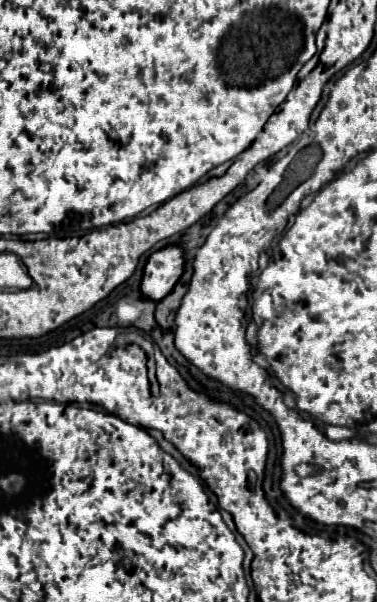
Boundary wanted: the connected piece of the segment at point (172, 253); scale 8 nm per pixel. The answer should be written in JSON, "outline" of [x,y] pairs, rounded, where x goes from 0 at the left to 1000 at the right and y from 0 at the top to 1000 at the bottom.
{"outline":[[[454,405],[406,419],[395,425],[385,458],[374,468],[379,492],[411,502],[438,495],[480,462],[485,445],[491,445],[491,415],[480,405]]]}

